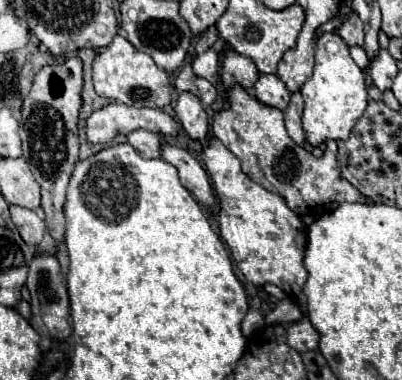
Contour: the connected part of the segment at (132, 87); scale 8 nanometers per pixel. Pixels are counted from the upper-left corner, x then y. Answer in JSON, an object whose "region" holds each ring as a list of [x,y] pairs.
{"region":[[[119,34],[107,48],[97,54],[93,62],[93,84],[99,96],[135,108],[165,108],[171,102],[171,82],[167,72],[157,68],[149,54],[139,52],[129,40]]]}

